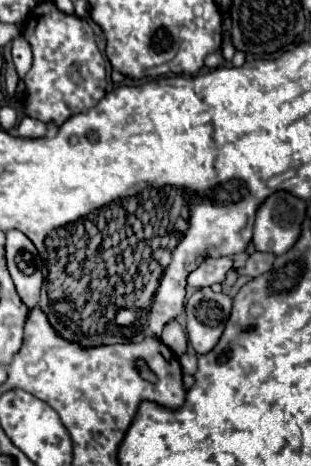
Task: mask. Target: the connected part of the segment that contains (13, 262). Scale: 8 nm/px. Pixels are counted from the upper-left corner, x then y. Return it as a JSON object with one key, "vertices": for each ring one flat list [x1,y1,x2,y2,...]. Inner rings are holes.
{"vertices":[[7,231,7,265,21,301,33,309,43,285,43,261,33,241,21,231]]}

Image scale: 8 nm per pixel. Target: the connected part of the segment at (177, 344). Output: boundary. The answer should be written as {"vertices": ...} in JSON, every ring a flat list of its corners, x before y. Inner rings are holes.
{"vertices":[[171,321,171,323,163,329,161,341,163,341,177,357,185,355,185,351,187,351,187,337,185,337,185,333,183,333,183,329,181,329,181,325,179,325,177,321]]}

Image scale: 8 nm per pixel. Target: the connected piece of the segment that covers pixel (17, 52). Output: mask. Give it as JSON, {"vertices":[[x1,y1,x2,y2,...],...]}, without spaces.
{"vertices":[[17,23,17,29,19,29,19,33,13,39,13,63,17,67,19,77,23,77,29,71,29,67,31,67,33,53,31,53,31,45,23,37,23,23]]}

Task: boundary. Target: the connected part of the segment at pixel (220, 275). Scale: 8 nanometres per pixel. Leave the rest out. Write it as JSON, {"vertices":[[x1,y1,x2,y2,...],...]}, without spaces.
{"vertices":[[223,257,223,259,205,259,193,273,189,273,187,283,195,289,211,287,213,283,223,283,227,273,233,271,233,259]]}

